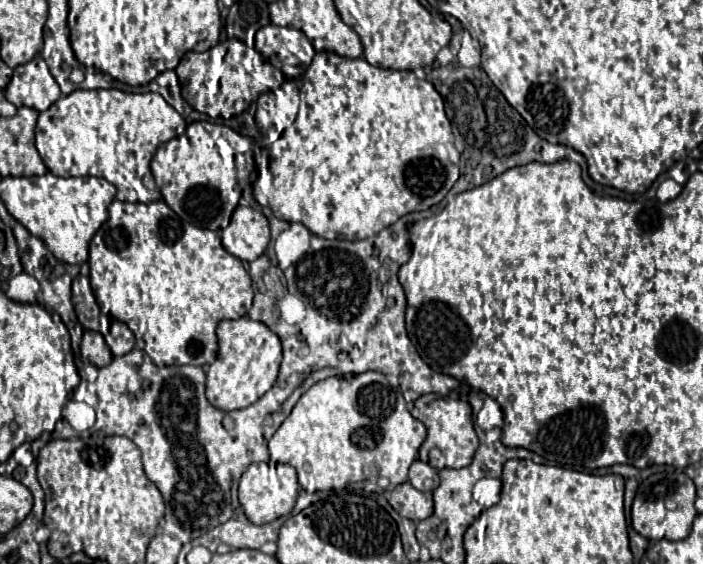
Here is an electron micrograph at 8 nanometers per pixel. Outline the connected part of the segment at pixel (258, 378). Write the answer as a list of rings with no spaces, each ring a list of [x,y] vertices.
[[[240,317],[236,321],[222,321],[218,325],[218,357],[206,373],[206,397],[220,411],[236,411],[258,401],[276,381],[282,347],[276,333],[264,323]]]

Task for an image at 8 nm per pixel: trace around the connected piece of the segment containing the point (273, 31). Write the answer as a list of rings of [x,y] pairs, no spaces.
[[[274,24],[257,31],[255,49],[268,58],[272,66],[282,70],[286,79],[300,77],[315,55],[315,49],[304,33]]]

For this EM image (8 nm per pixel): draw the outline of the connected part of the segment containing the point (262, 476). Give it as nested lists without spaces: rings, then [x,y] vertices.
[[[252,463],[240,479],[240,489],[238,489],[240,505],[246,513],[246,517],[254,525],[264,525],[264,523],[270,523],[270,521],[282,517],[282,515],[290,515],[290,511],[296,503],[299,490],[296,470],[288,464],[280,465],[280,469],[282,471],[280,471],[280,479],[278,479],[278,475],[272,477],[268,463]]]

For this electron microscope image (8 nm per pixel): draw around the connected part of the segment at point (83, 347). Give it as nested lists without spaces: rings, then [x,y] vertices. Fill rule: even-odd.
[[[84,331],[82,343],[80,343],[80,353],[82,353],[82,361],[86,365],[106,367],[112,361],[112,351],[108,351],[108,345],[106,345],[103,335],[96,331]]]

